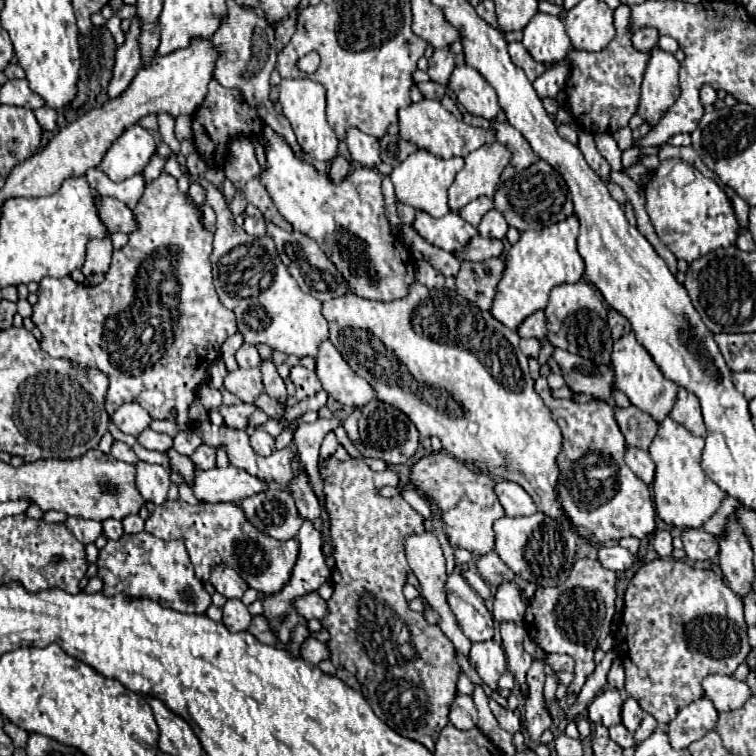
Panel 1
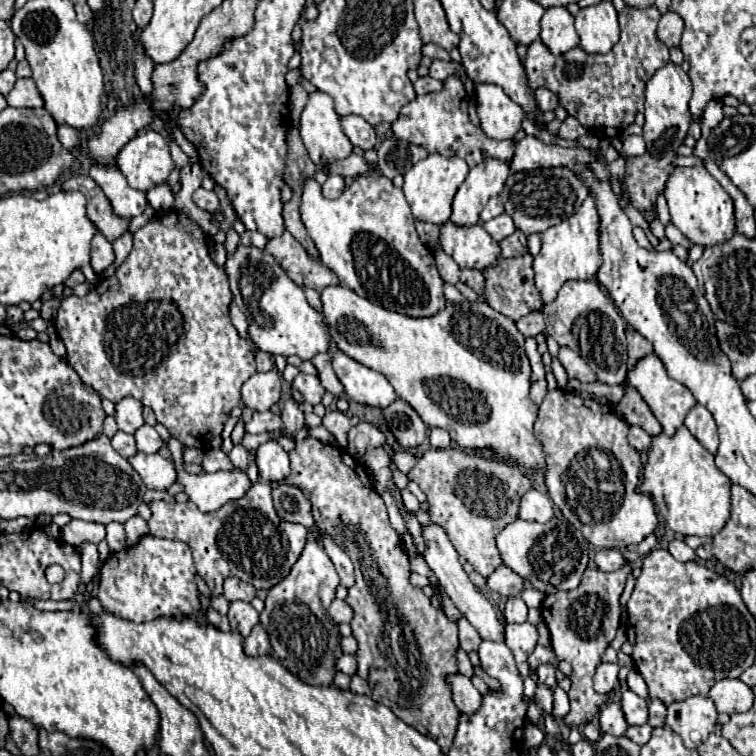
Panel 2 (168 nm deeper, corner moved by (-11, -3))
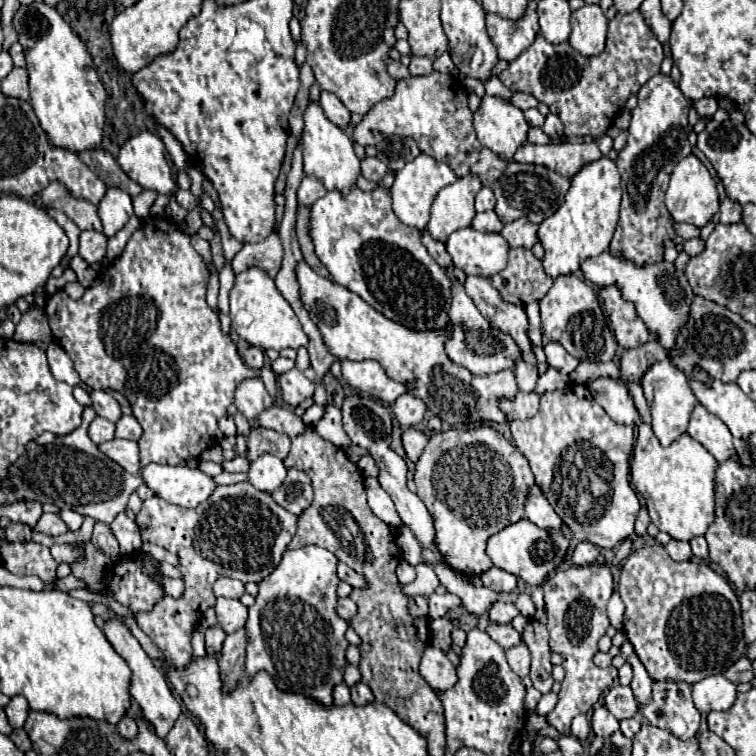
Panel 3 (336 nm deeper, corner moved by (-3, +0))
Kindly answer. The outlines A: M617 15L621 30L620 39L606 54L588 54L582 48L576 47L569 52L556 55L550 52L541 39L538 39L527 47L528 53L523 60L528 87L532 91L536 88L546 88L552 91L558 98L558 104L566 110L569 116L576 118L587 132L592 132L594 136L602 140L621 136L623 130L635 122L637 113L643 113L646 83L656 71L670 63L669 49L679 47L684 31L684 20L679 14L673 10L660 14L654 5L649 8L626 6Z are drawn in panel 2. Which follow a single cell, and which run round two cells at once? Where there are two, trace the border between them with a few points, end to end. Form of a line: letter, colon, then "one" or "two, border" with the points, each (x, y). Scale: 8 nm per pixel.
A: two, border (661, 14), (656, 26), (656, 35), (668, 49)

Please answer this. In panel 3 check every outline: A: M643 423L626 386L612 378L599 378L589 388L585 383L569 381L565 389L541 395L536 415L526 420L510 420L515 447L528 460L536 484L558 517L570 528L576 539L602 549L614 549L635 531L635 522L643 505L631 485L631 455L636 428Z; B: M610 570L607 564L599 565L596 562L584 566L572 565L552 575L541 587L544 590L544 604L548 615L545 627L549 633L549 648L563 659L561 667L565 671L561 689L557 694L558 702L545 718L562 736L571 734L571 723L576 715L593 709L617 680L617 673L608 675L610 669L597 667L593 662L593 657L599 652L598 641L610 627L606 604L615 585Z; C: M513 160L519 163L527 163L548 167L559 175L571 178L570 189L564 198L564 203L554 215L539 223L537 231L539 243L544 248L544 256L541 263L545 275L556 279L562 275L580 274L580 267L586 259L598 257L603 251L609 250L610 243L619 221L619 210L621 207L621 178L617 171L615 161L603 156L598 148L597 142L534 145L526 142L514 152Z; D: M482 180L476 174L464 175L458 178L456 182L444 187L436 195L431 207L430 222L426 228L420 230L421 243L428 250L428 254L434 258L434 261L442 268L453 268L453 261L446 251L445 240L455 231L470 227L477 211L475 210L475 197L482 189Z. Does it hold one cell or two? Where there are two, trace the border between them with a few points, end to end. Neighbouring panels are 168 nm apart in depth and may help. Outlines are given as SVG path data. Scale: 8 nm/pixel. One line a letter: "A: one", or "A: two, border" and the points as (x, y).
A: two, border (589, 388), (593, 398), (613, 421), (619, 424), (630, 425), (634, 430)
B: one
C: two, border (602, 156), (594, 162), (585, 165), (570, 177)
D: two, border (424, 228), (435, 238), (444, 242)

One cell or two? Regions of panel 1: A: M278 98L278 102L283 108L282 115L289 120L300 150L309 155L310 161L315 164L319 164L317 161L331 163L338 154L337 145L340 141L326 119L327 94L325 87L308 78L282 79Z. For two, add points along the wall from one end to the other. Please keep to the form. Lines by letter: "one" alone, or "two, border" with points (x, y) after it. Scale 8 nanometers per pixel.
A: one

